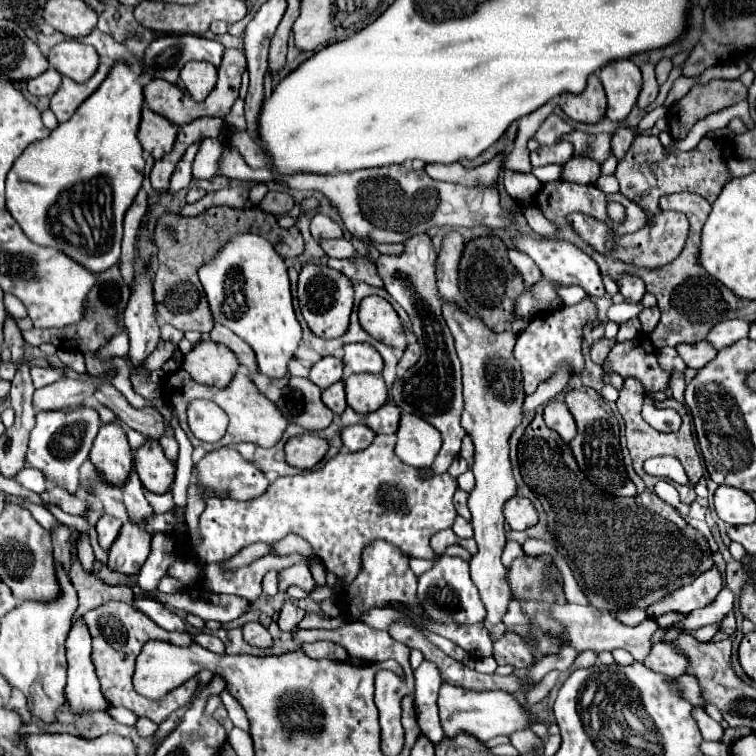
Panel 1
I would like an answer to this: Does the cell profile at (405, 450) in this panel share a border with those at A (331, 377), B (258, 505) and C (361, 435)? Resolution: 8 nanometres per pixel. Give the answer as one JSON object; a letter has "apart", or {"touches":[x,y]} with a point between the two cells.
{"A":"apart","B":{"touches":[400,458]},"C":"apart"}

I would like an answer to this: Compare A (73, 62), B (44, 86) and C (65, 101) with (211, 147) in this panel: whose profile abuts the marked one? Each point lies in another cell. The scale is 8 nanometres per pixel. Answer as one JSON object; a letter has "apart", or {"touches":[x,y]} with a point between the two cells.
{"A":"apart","B":"apart","C":"apart"}

